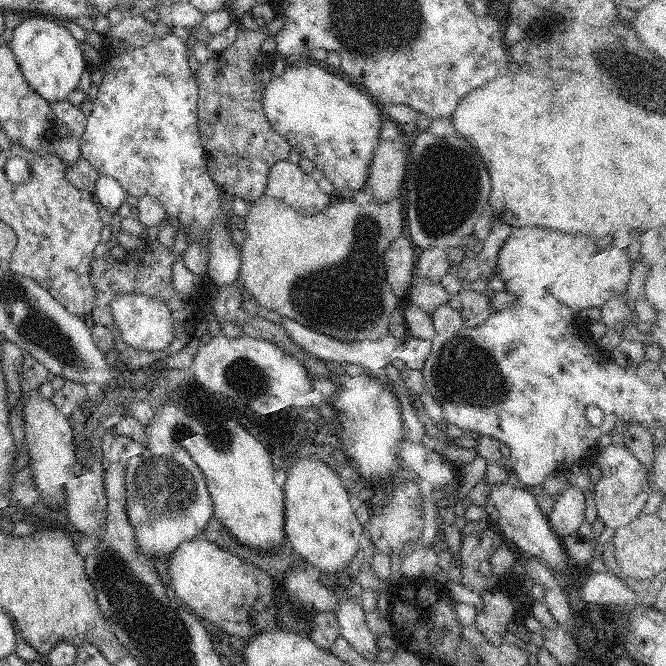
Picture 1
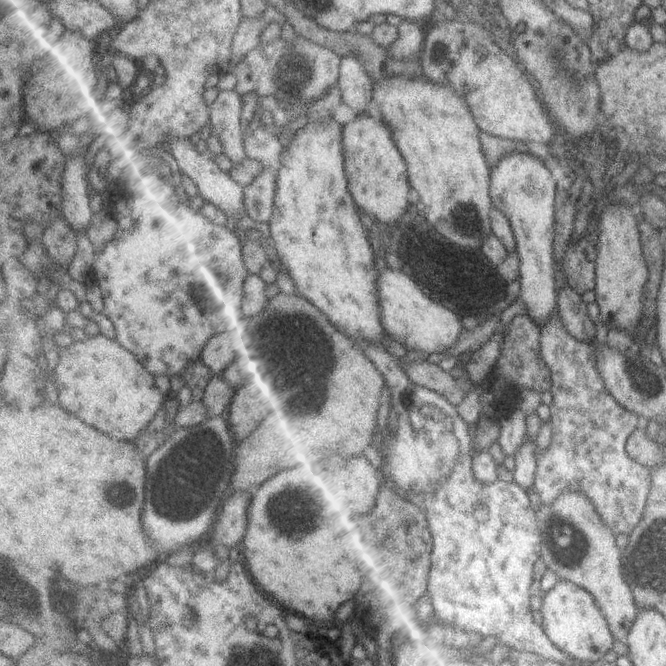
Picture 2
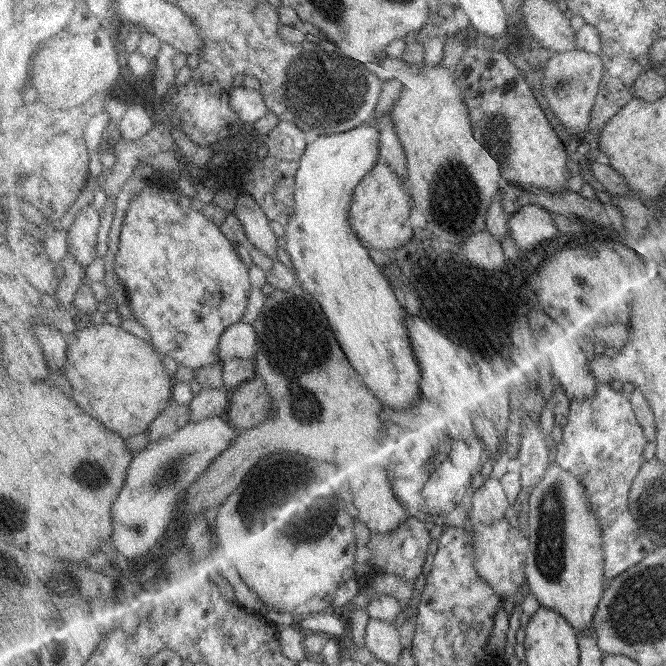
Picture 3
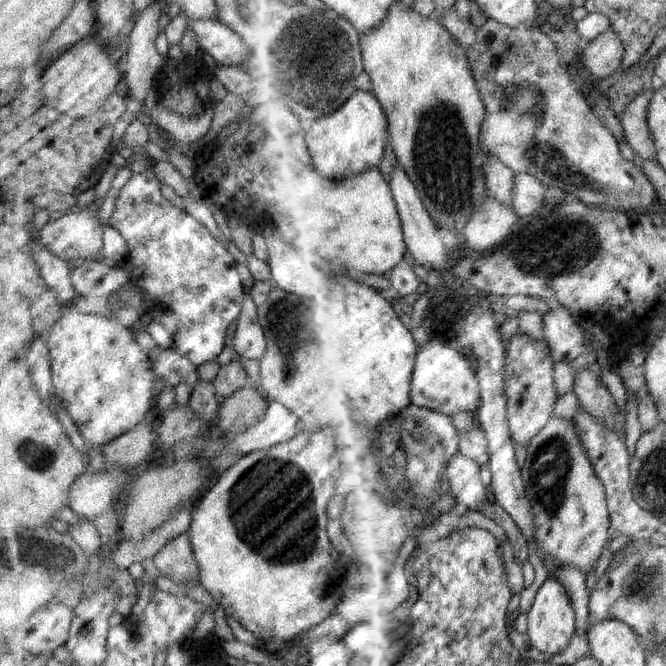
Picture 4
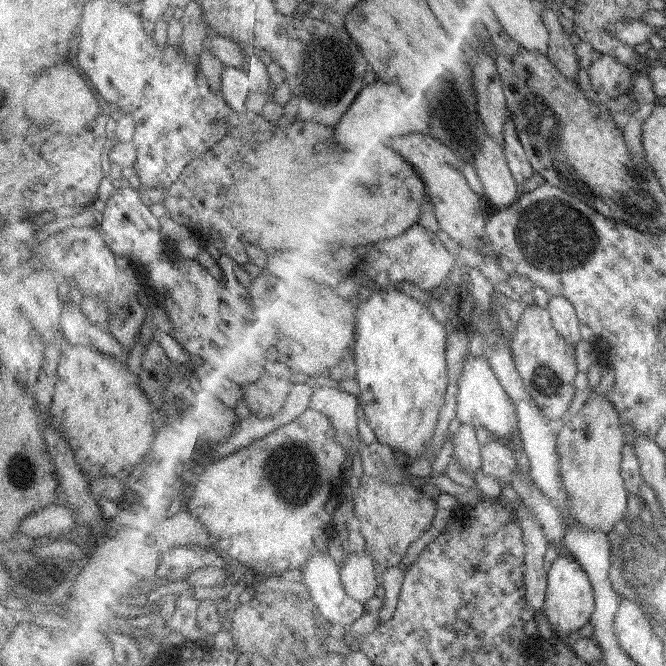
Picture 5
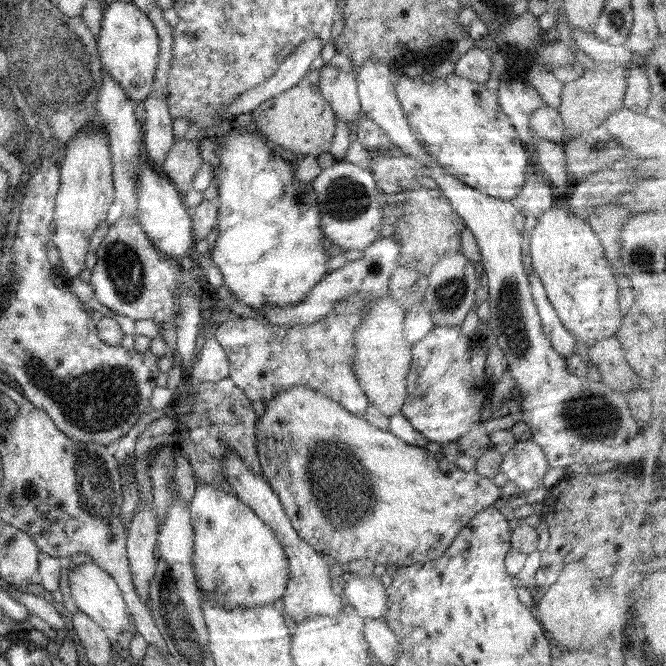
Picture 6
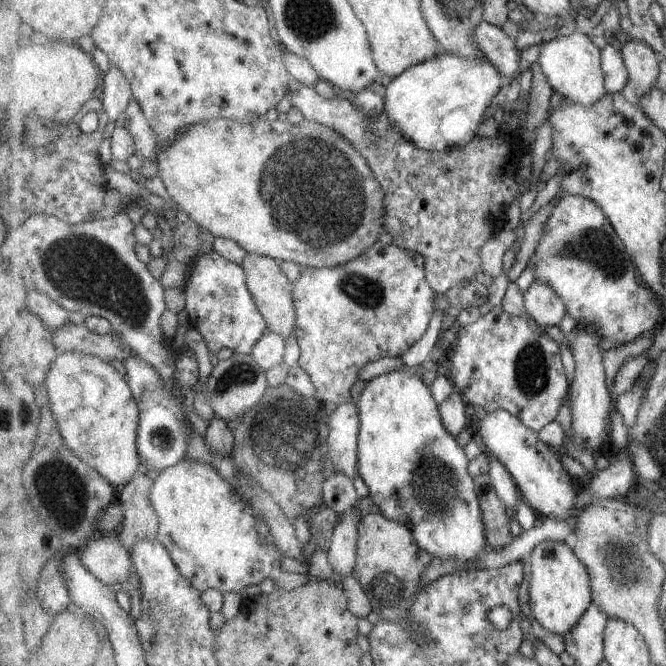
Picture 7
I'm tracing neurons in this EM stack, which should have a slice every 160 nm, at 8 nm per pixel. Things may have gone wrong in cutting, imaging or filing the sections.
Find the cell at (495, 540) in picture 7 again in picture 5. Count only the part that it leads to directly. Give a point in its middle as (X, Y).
(499, 460)

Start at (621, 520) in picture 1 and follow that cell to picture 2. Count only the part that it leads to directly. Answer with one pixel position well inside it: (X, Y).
(77, 186)

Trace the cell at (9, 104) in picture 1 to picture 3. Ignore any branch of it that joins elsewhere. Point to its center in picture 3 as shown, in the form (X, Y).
(565, 568)

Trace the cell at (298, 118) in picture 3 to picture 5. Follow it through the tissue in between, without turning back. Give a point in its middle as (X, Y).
(323, 65)

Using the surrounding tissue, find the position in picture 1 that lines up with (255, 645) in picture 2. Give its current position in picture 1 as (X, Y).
(373, 27)

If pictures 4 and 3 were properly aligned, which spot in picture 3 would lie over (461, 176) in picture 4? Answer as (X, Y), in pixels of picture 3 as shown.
(462, 184)

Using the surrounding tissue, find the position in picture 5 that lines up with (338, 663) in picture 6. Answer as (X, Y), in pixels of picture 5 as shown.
(308, 19)

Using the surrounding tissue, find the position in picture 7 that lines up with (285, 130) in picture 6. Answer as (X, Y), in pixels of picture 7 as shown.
(399, 528)

